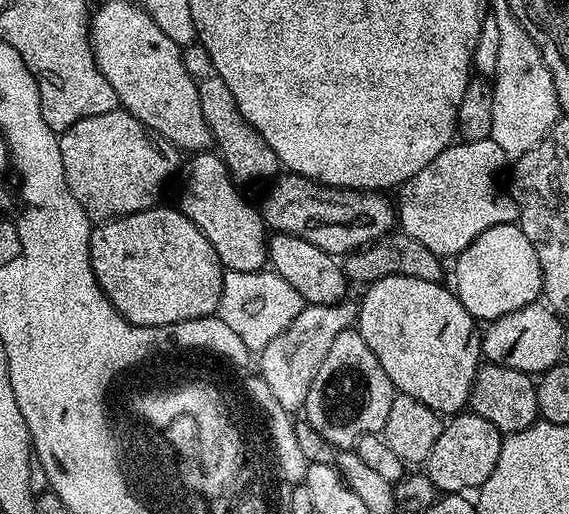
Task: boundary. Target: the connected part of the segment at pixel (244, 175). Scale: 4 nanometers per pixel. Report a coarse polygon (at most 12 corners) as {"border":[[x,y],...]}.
{"border":[[183,46],[186,71],[212,145],[237,182],[267,182],[282,169],[246,123],[214,59]]}

